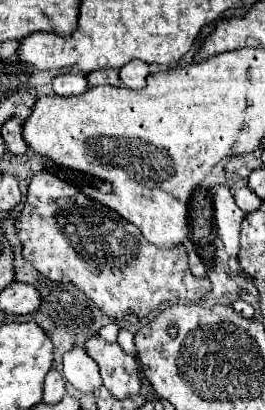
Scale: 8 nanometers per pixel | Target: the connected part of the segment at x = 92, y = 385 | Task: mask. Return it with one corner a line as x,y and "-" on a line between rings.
73,347
71,351
67,351
67,353
63,355
63,375
65,375
65,379
67,379
75,389
79,389
81,393
95,393
95,391
103,385
97,363
95,363
91,357
87,357
87,353
85,353
83,347

